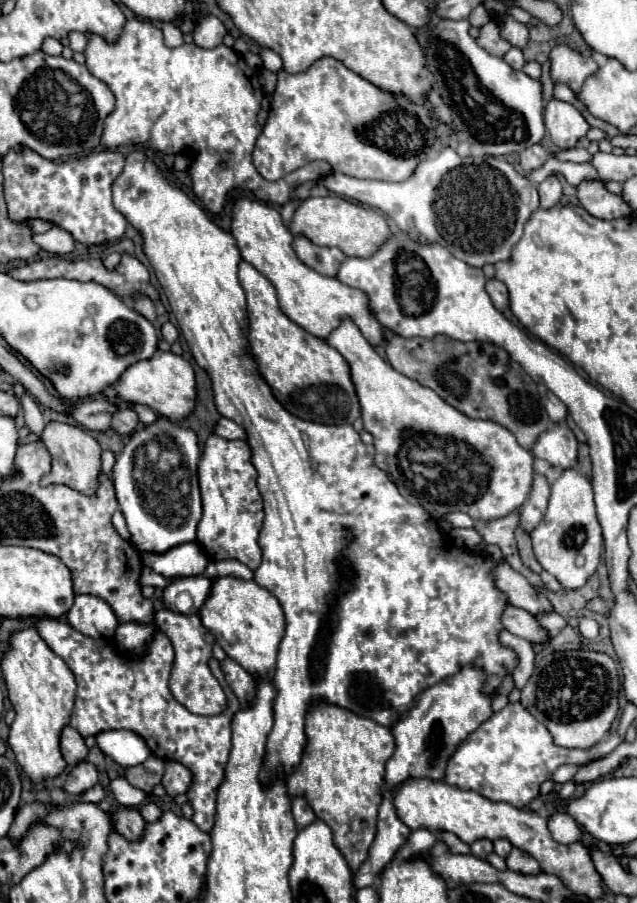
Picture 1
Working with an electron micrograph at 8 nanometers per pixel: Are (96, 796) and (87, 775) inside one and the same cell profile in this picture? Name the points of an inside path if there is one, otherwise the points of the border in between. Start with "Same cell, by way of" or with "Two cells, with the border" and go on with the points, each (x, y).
Two cells, with the border (82, 794), (84, 794), (86, 791), (89, 791), (90, 789), (93, 789), (97, 784), (101, 783)

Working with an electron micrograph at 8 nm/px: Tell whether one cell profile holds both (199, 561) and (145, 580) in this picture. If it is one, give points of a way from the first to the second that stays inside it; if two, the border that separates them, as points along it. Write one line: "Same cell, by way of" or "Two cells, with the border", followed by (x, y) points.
Two cells, with the border (143, 566), (148, 566), (152, 568), (156, 573), (166, 577), (166, 579), (176, 579)

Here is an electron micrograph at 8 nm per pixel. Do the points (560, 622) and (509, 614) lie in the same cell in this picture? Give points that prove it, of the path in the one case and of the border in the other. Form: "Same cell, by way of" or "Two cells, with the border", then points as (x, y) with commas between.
Two cells, with the border (536, 616), (536, 619), (538, 619), (538, 621), (542, 624), (542, 627), (545, 627), (548, 630), (548, 633), (550, 634), (551, 638)

